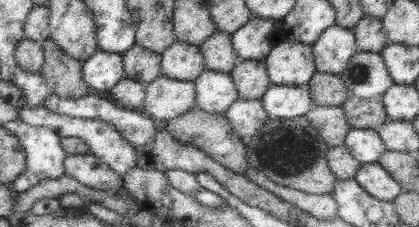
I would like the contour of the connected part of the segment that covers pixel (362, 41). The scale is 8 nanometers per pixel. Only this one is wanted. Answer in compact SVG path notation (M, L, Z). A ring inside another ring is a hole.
M363 16L351 31L358 51L380 54L389 43L379 18Z

